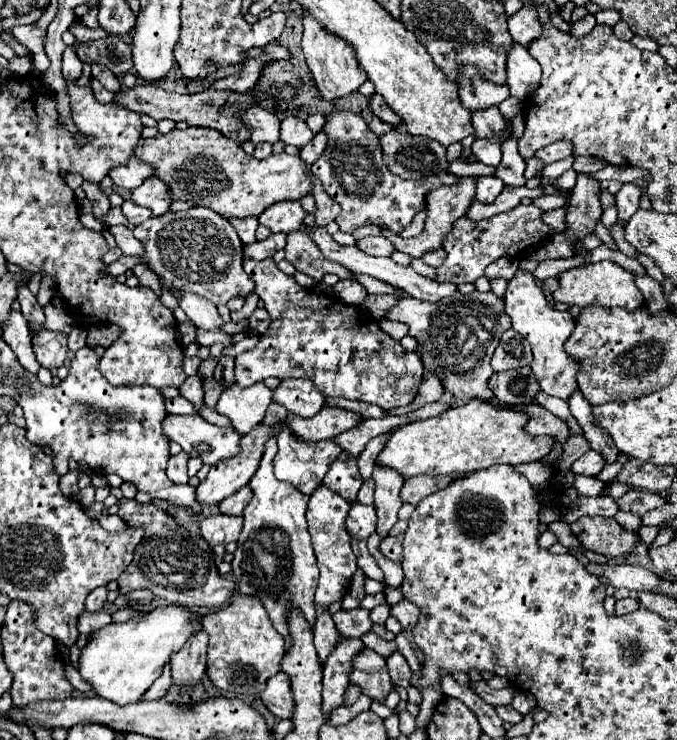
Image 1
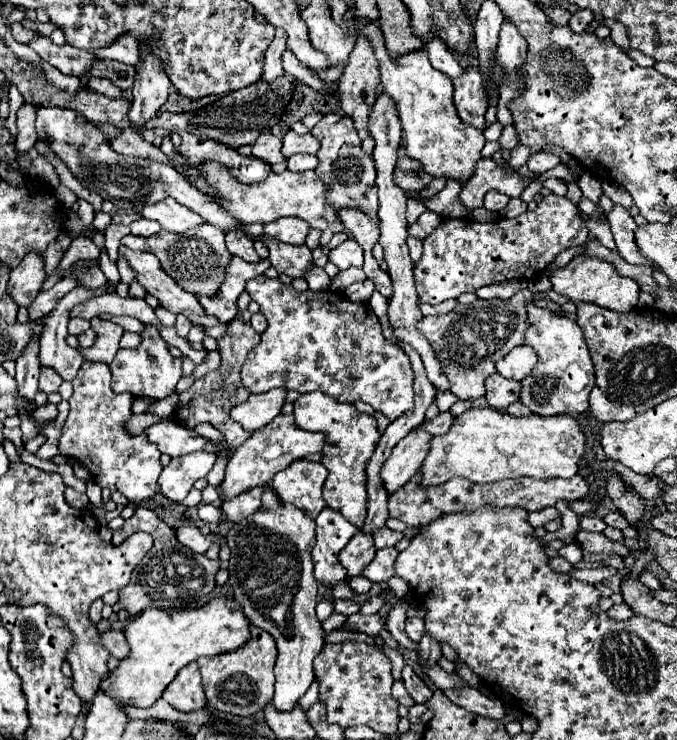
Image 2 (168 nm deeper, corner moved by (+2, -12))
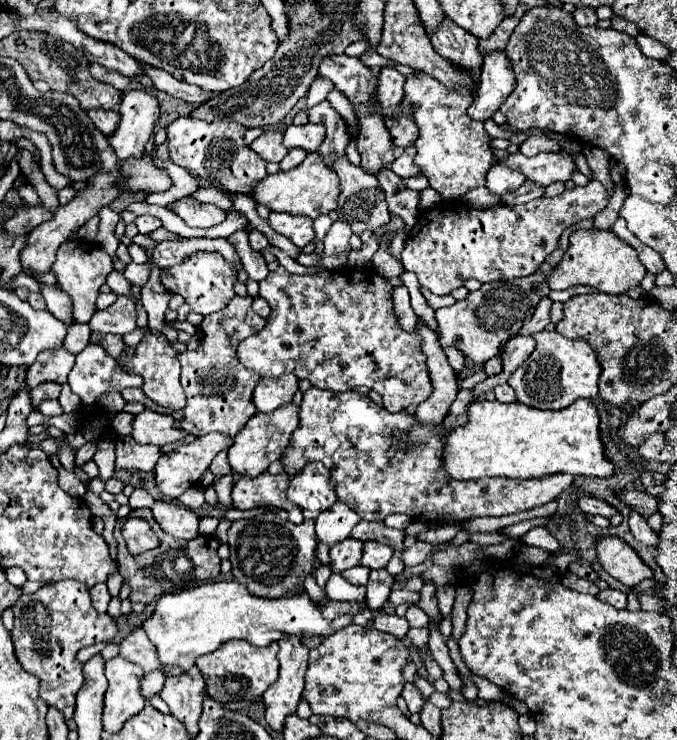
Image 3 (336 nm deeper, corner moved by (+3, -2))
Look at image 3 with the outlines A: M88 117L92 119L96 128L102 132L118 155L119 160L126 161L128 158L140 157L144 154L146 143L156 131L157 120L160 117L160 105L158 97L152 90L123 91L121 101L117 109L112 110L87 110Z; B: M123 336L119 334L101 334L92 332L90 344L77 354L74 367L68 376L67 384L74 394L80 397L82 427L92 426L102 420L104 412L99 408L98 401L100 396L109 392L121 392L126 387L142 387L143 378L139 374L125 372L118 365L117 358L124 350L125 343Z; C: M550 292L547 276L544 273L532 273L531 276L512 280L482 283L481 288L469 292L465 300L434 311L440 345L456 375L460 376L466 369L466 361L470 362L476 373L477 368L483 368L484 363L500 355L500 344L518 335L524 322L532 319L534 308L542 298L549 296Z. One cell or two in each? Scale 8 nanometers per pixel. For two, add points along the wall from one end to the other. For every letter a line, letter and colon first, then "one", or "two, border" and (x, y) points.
A: two, border (116, 109), (120, 116), (119, 123), (115, 131), (108, 137)
B: two, border (90, 343), (98, 343), (116, 359)
C: two, border (443, 347), (453, 346), (465, 361)

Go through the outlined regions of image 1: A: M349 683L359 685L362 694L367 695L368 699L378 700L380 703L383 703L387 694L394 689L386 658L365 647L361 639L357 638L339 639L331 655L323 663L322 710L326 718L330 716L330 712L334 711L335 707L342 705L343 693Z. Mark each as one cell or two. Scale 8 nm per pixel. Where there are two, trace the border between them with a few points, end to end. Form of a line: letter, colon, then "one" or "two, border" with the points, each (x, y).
A: two, border (366, 647), (351, 662), (351, 670), (347, 676), (349, 682)

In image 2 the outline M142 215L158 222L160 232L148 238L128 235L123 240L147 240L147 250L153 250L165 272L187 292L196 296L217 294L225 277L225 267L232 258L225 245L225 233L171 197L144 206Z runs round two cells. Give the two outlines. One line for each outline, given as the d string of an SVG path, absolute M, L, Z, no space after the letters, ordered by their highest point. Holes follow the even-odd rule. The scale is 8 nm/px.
M171 197L156 202L156 204L144 206L142 215L148 220L158 222L161 229L174 233L183 233L206 224L203 217L189 210L186 206L182 206Z
M209 223L183 233L168 232L161 229L160 232L148 238L132 235L123 238L123 240L147 240L147 250L153 250L154 256L157 256L165 272L187 292L196 296L217 294L217 290L224 280L225 267L232 258L224 239L225 233Z

